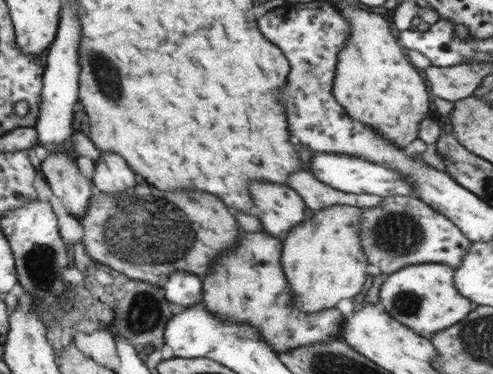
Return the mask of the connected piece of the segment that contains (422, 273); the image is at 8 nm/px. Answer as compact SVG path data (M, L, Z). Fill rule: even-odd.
M444 264L408 265L385 277L379 291L379 304L392 319L417 334L442 331L466 319L474 309L474 304L455 288L454 273L454 268Z

